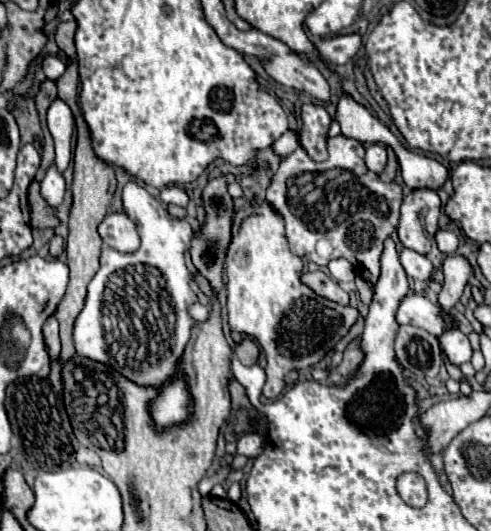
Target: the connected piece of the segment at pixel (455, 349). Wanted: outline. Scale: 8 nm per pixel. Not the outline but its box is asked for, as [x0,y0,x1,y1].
[440,330,472,366]

